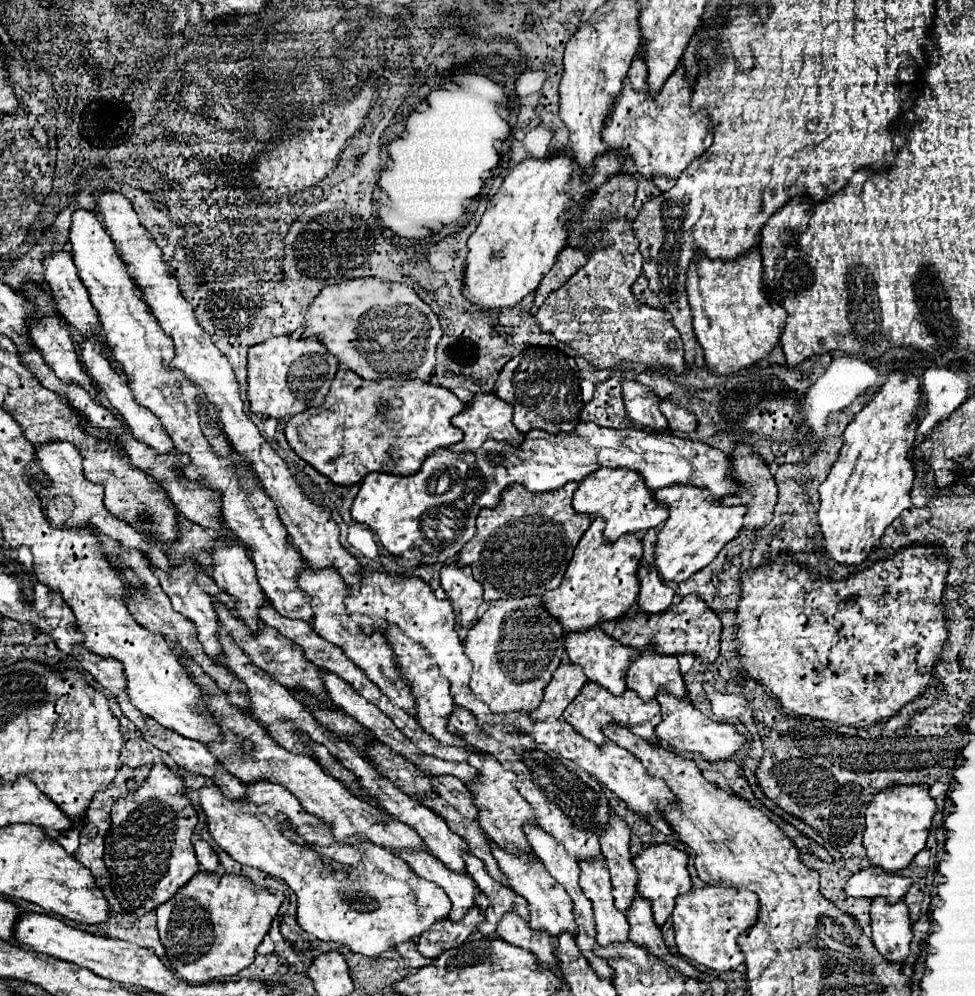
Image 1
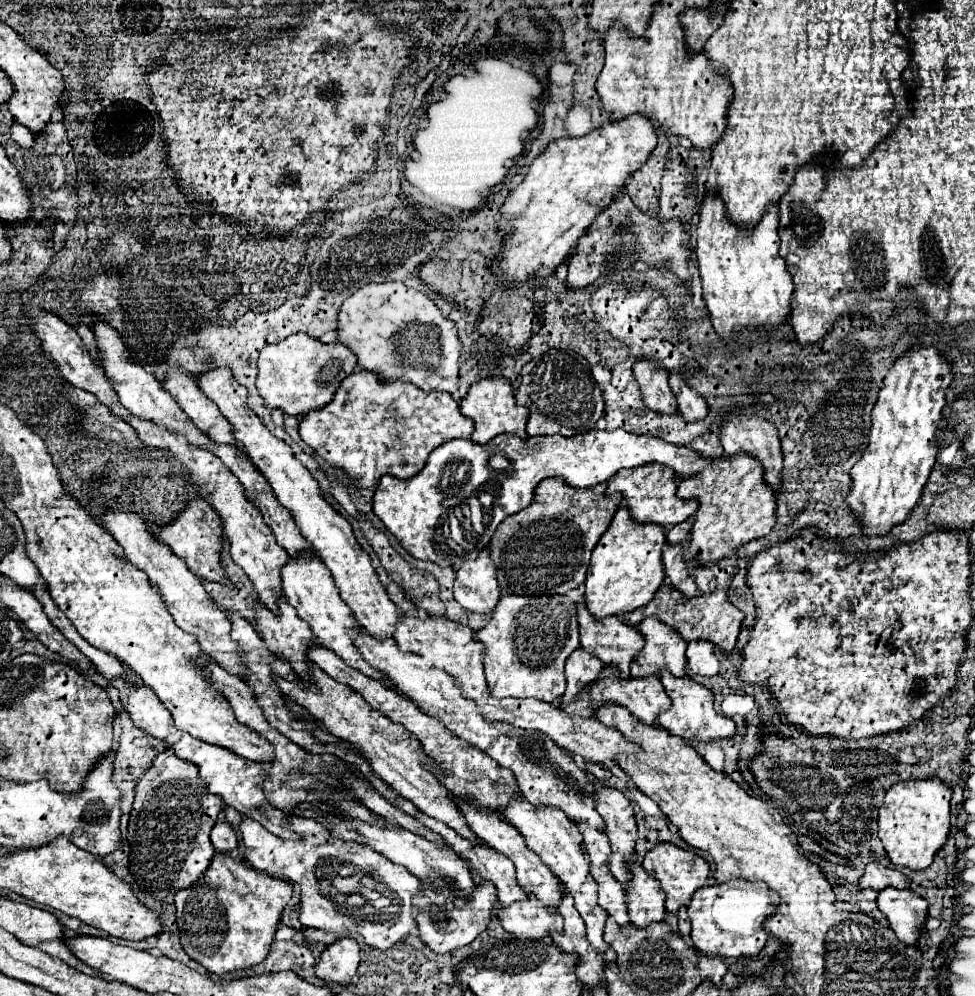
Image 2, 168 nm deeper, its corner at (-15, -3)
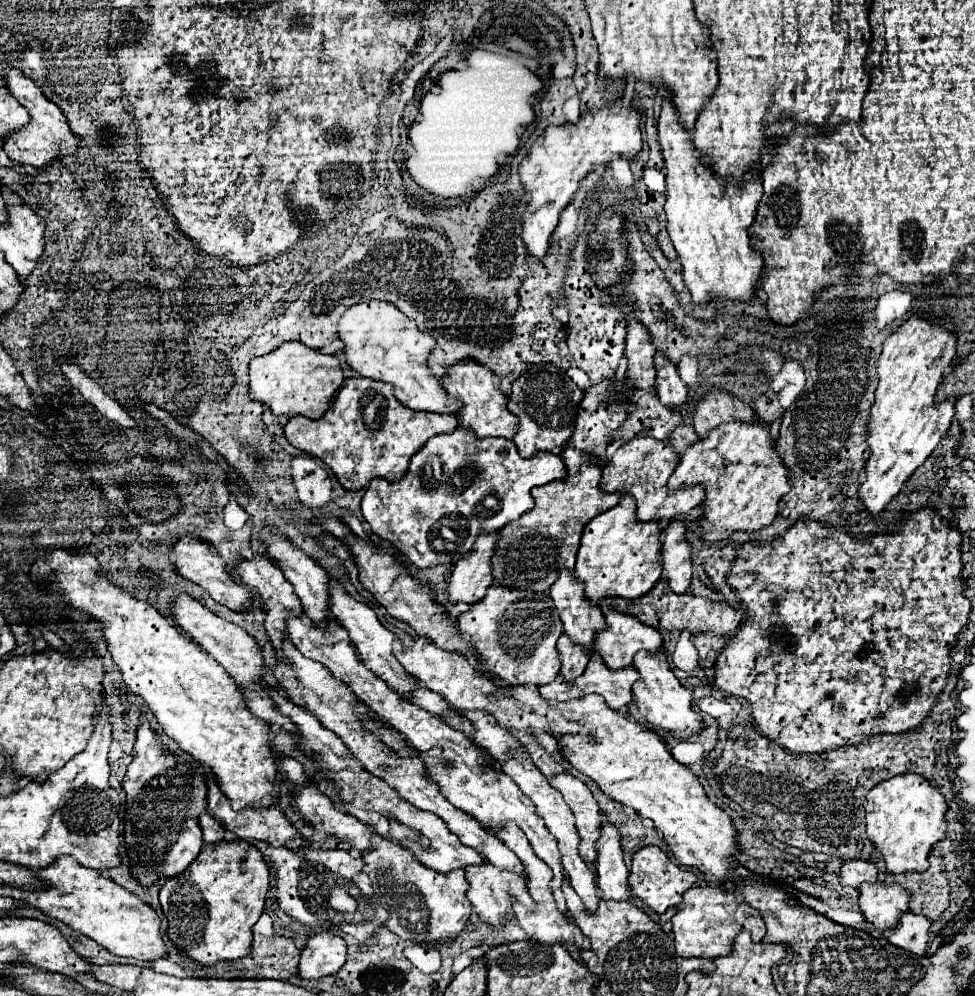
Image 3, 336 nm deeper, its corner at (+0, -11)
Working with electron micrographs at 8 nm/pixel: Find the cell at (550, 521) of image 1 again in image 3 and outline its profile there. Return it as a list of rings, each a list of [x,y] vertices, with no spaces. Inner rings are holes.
[[[613,377],[605,379],[605,383],[583,389],[585,399],[581,399],[581,411],[577,411],[573,439],[569,445],[565,445],[565,451],[561,451],[561,459],[567,467],[567,479],[533,487],[535,515],[533,511],[525,513],[515,523],[509,523],[499,531],[501,537],[491,559],[495,583],[523,591],[547,591],[563,567],[573,571],[583,527],[593,517],[609,511],[619,503],[621,495],[609,495],[601,491],[599,469],[601,461],[605,459],[607,445],[613,441],[613,431],[621,427],[629,415],[629,393],[635,391],[635,387],[633,383],[627,383],[629,379],[617,381],[617,377]]]

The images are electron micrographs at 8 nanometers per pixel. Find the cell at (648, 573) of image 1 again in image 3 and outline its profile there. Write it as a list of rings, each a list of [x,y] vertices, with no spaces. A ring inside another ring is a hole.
[[[671,521],[665,529],[663,541],[663,577],[669,581],[673,593],[683,595],[691,583],[691,543],[687,541],[687,523]]]

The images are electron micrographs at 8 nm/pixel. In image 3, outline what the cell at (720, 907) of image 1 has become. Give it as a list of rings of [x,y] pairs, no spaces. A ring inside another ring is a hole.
[[[725,883],[717,887],[691,887],[685,891],[679,911],[671,919],[675,949],[681,957],[721,957],[733,947],[733,939],[739,931],[751,931],[753,943],[759,943],[765,935],[765,923],[757,909],[745,903],[741,895],[735,895],[735,883]]]

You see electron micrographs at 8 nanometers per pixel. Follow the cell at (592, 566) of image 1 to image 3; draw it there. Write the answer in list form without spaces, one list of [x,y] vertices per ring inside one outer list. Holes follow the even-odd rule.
[[[623,495],[621,501],[613,509],[597,515],[595,519],[591,519],[585,525],[573,575],[585,583],[587,599],[591,603],[597,603],[597,605],[607,597],[637,599],[637,597],[645,595],[661,579],[661,529],[659,529],[659,521],[641,523],[635,515],[633,499],[629,499],[629,495]]]

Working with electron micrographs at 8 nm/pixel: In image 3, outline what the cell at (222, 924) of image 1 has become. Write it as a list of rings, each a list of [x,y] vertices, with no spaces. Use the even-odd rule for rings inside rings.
[[[243,839],[205,845],[197,855],[197,859],[185,871],[181,871],[181,875],[165,879],[159,891],[159,901],[169,921],[167,935],[187,957],[203,965],[213,965],[225,959],[241,959],[249,953],[253,941],[251,927],[257,923],[257,919],[265,909],[267,889],[269,889],[269,865],[265,863],[263,855],[255,845]]]

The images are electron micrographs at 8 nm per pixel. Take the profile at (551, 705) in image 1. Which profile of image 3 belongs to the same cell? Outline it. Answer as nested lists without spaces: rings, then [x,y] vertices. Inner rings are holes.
[[[565,633],[559,637],[557,641],[557,649],[561,653],[561,673],[565,679],[577,679],[579,675],[583,675],[587,663],[589,663],[589,651],[585,651],[585,647],[577,647],[577,643],[573,643]]]

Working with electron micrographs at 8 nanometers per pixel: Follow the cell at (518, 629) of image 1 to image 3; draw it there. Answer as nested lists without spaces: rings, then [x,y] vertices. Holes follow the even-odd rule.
[[[493,583],[479,603],[473,603],[469,611],[457,617],[457,623],[483,657],[483,669],[507,685],[541,685],[551,683],[559,675],[561,659],[555,643],[563,633],[563,625],[547,591],[545,595],[537,591],[513,591]]]

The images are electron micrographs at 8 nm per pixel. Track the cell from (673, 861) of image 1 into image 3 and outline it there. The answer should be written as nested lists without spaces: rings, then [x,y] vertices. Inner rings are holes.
[[[649,845],[639,849],[633,855],[633,863],[629,869],[629,885],[631,885],[631,893],[635,897],[639,897],[641,901],[645,901],[655,913],[665,913],[669,907],[679,907],[681,903],[681,895],[693,887],[697,881],[697,875],[689,869],[683,869],[679,865],[675,865],[659,847]]]

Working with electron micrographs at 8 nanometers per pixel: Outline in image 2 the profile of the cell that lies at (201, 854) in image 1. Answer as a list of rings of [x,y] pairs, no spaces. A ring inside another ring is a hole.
[[[218,821],[210,833],[210,839],[212,839],[212,845],[218,853],[232,853],[238,845],[238,837],[232,829],[232,825],[224,823],[224,821]]]

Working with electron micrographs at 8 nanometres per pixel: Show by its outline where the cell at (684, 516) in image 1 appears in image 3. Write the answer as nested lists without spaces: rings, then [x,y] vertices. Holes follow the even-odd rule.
[[[755,419],[749,423],[723,423],[721,427],[715,427],[709,431],[705,439],[697,439],[681,457],[675,473],[669,477],[669,489],[679,487],[693,487],[703,485],[707,499],[705,499],[705,515],[699,521],[705,531],[705,541],[721,541],[727,539],[735,531],[757,531],[761,527],[771,525],[771,521],[777,515],[779,501],[791,491],[791,479],[789,469],[785,467],[781,455],[777,453],[777,441],[769,433],[769,425]]]

